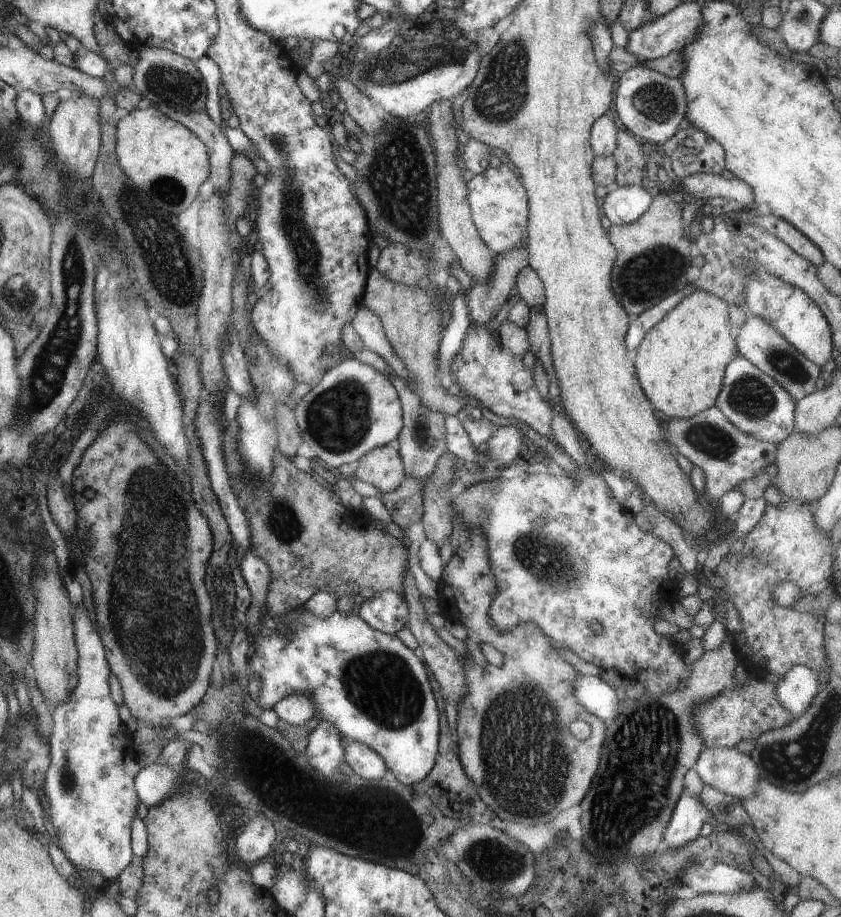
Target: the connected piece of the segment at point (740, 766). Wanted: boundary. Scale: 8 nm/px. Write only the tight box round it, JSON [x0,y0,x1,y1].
[694,747,759,798]

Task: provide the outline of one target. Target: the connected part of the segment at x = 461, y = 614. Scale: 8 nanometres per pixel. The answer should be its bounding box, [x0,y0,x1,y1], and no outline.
[438,528,607,824]

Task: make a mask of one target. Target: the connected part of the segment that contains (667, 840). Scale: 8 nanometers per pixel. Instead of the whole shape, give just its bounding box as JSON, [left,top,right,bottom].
[661,794,712,850]

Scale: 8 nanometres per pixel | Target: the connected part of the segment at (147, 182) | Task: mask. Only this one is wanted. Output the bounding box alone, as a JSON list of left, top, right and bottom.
[116,104,208,216]

